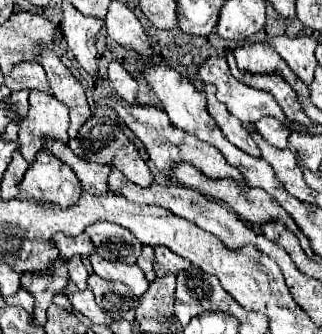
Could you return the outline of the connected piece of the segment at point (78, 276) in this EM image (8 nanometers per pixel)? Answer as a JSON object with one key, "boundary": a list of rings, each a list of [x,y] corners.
{"boundary":[[[74,255],[72,259],[68,259],[68,275],[70,275],[70,279],[78,285],[78,289],[84,289],[84,287],[86,287],[88,271],[86,271],[80,255]]]}

